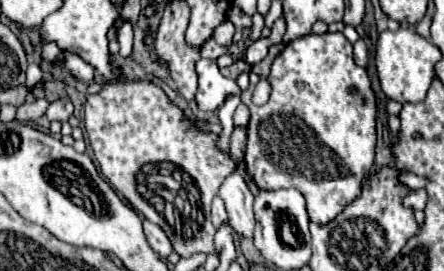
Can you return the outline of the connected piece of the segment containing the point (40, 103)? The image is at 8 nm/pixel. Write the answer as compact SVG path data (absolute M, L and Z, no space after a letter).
M36 98L34 102L26 102L18 108L16 118L22 122L36 122L48 108L48 100L46 98Z

